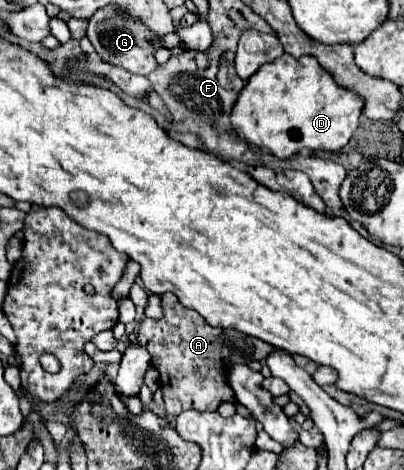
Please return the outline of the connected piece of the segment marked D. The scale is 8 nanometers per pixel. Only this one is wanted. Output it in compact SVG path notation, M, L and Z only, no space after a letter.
M283 53L279 59L259 67L253 73L253 77L247 81L231 113L231 123L235 131L251 145L269 149L279 159L287 159L299 151L339 151L343 149L349 143L353 131L359 127L361 111L363 111L363 97L355 91L349 91L337 85L331 73L327 73L315 61L315 57L305 55L301 59L295 59Z

